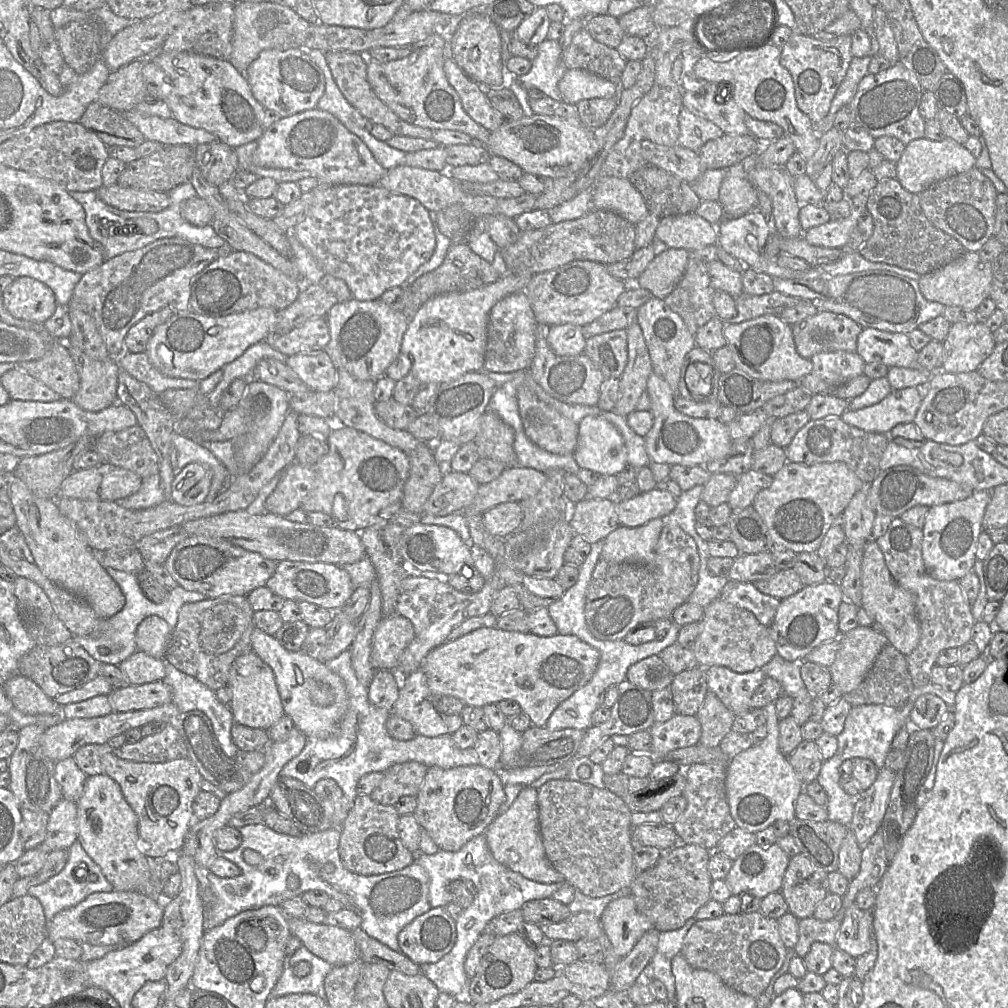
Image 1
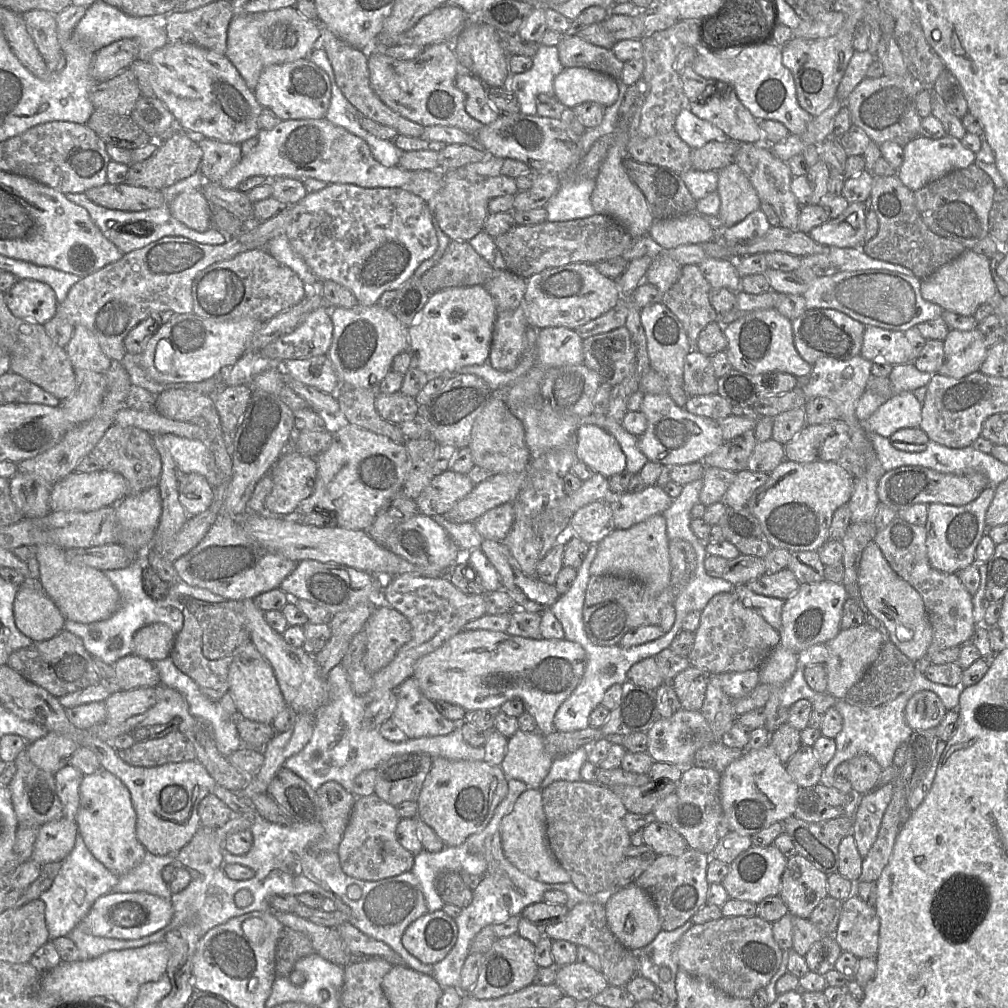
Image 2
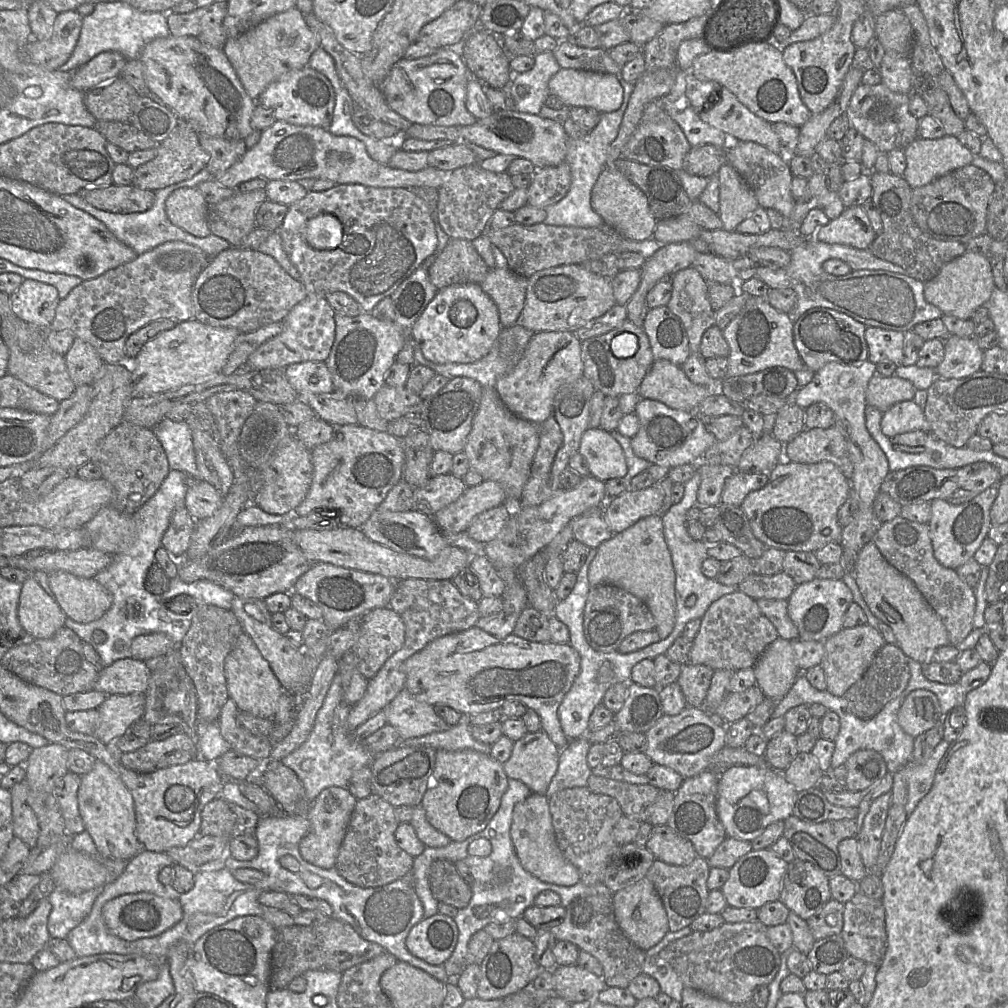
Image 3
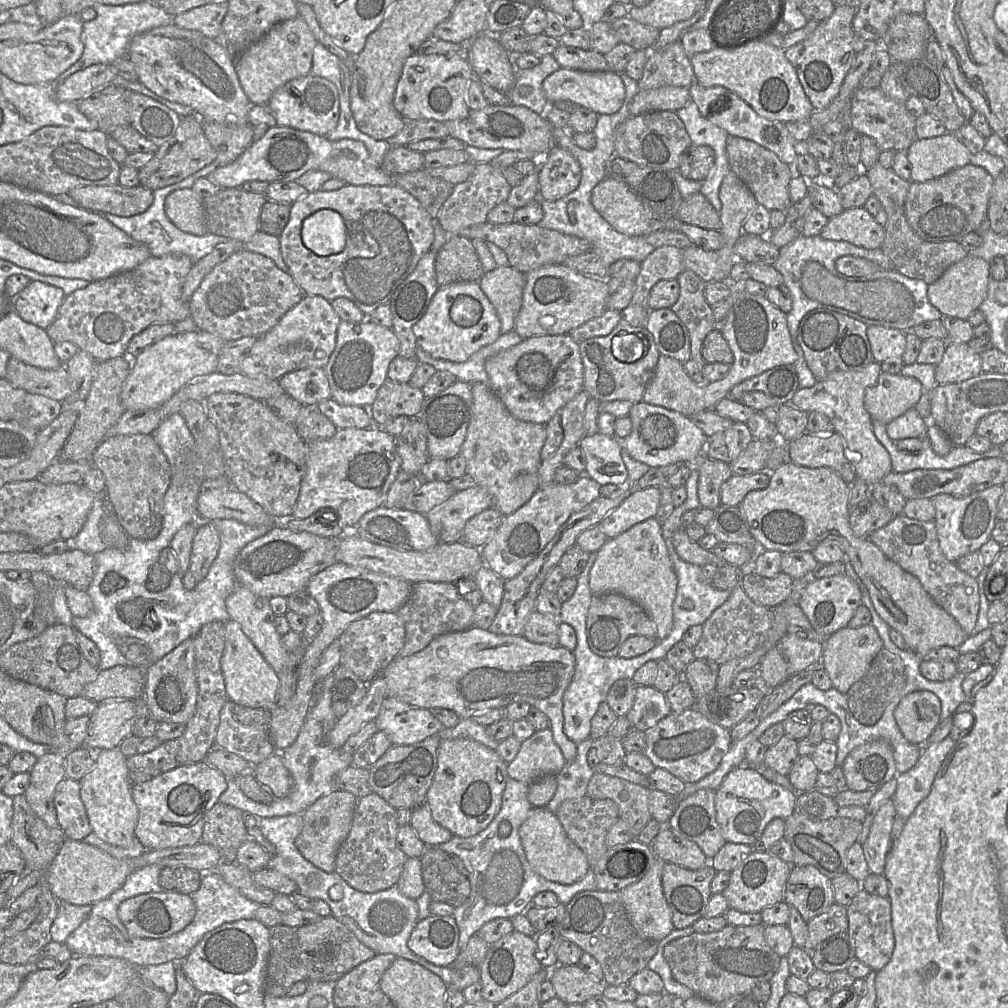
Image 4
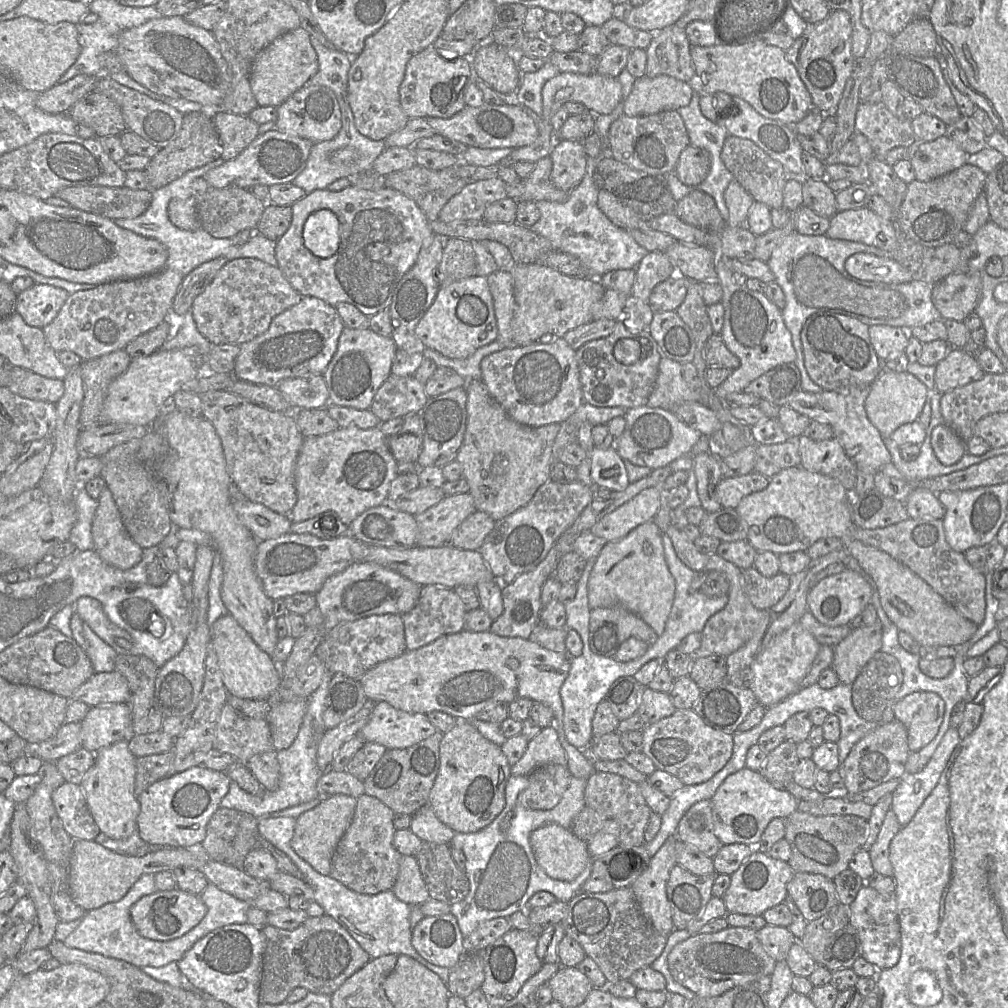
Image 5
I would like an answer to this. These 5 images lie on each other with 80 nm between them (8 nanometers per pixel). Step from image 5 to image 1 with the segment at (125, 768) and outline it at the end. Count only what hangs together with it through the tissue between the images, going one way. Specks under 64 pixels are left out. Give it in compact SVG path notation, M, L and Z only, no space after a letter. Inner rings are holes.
M104 773L88 776L77 807L77 840L100 866L114 891L139 892L161 903L163 897L151 882L147 857L138 848L137 816L125 800L119 784Z

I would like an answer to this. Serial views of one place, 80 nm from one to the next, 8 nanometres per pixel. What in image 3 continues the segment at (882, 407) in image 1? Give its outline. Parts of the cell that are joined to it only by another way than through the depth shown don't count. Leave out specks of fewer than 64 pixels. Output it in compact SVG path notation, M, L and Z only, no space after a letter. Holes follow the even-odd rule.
M914 400L897 403L882 414L881 430L889 438L914 430L927 430L924 412Z

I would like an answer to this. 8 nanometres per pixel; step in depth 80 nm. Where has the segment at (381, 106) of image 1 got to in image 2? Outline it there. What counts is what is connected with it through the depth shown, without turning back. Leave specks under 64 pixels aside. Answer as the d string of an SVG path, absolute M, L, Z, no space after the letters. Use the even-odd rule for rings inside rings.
M320 23L319 29L320 36L318 38L318 46L321 46L325 50L333 69L336 84L348 102L366 118L395 129L398 135L420 138L424 127L392 111L372 90L369 80L367 56L364 52L345 43Z

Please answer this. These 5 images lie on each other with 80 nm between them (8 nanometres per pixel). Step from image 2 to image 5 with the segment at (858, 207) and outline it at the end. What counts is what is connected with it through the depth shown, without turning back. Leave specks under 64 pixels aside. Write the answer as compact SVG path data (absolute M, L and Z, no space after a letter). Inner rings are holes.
M868 207L837 211L830 218L825 235L832 239L861 242L888 253L895 250L897 243L893 221L881 218Z

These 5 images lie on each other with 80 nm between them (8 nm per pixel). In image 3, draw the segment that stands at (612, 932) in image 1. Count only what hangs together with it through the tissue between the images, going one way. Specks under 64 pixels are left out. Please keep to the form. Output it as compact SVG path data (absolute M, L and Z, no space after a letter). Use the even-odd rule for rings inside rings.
M645 876L612 894L614 916L622 932L639 948L647 951L669 932L667 913L653 883Z

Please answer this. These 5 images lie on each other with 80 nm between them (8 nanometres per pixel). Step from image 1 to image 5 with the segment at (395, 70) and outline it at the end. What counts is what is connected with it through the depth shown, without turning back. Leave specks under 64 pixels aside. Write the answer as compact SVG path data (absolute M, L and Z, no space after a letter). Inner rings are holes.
M428 47L407 63L399 88L401 107L409 118L450 118L466 107L466 89L474 80L470 57L458 56L454 60L447 60L435 48Z

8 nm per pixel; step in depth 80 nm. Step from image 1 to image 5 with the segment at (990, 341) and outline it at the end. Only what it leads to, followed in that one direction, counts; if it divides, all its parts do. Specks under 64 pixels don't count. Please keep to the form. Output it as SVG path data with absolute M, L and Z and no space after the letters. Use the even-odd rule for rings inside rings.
M950 348L943 360L937 363L934 376L935 390L941 394L954 388L967 385L983 378L986 373L982 370L976 358L967 354L961 348Z

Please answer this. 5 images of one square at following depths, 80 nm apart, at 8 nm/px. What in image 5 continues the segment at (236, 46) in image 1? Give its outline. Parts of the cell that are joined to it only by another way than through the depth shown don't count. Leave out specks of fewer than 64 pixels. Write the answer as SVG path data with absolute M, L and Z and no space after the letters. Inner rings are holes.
M300 26L276 38L255 57L251 66L250 86L260 107L280 106L307 85L310 78L318 72L317 54L310 38L310 34Z

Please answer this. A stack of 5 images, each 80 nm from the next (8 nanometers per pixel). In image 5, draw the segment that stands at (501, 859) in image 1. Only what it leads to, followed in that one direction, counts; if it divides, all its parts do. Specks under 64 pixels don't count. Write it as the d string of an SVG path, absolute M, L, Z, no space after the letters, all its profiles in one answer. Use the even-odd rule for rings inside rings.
M558 824L534 830L530 834L530 844L538 865L556 880L573 881L593 860L587 843Z

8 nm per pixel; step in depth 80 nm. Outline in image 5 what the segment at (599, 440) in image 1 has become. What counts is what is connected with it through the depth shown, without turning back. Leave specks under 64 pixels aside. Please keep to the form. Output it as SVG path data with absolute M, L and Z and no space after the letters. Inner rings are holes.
M614 447L597 448L591 452L591 477L598 487L606 487L613 492L623 491L630 484L623 459Z

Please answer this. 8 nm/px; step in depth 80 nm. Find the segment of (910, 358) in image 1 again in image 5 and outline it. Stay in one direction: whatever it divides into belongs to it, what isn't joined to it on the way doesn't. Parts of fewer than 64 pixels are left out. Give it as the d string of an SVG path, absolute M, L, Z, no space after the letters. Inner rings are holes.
M872 325L869 337L878 357L887 360L905 351L910 334L900 327Z

